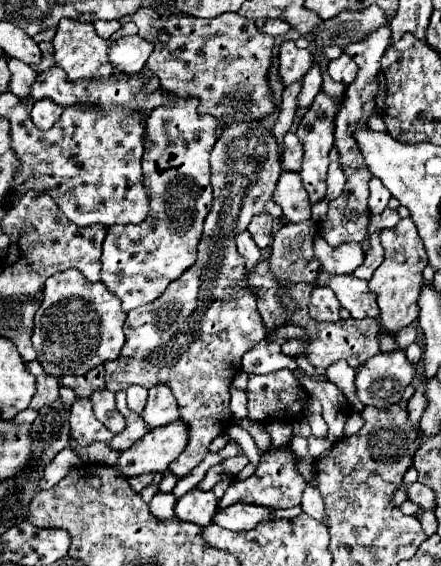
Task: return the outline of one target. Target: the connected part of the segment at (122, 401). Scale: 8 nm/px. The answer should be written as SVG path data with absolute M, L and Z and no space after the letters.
M118 392L116 394L116 404L118 404L118 410L124 414L126 418L126 430L116 434L112 440L110 440L110 446L114 450L126 450L130 446L134 446L144 434L150 432L148 424L144 422L144 418L136 412L132 412L128 406L126 406L126 392Z

